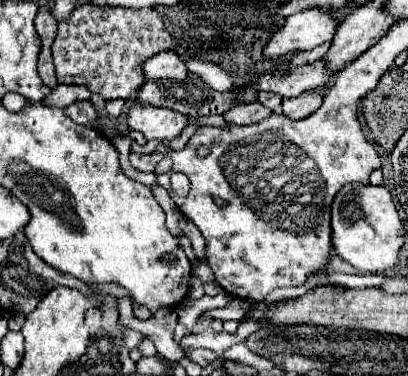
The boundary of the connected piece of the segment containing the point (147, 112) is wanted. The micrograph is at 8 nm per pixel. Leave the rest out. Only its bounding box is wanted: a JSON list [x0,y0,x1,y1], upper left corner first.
[128,106,188,140]

